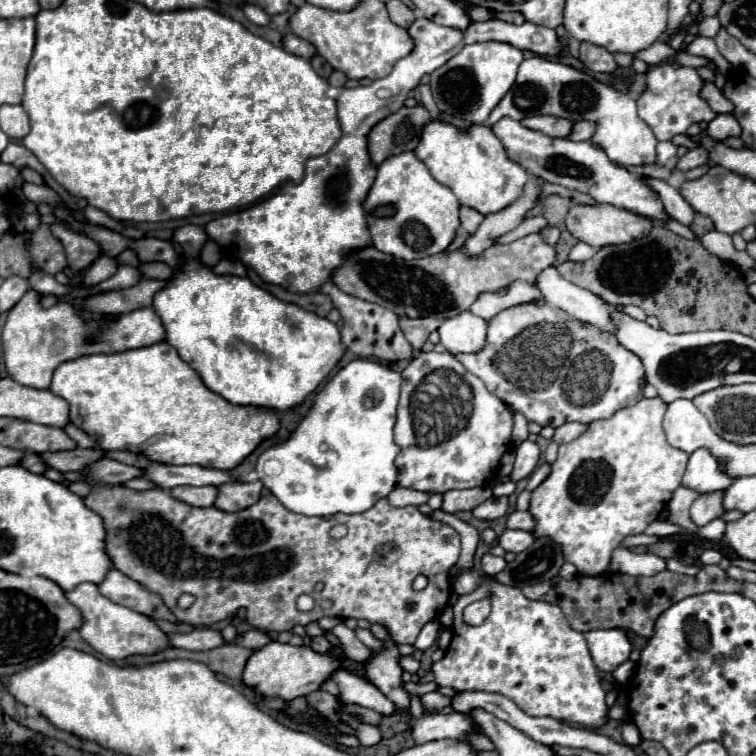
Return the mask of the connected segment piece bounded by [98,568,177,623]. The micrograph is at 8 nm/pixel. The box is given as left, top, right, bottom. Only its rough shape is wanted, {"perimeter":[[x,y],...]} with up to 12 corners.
{"perimeter":[[112,568],[98,590],[154,620],[177,622],[160,594]]}

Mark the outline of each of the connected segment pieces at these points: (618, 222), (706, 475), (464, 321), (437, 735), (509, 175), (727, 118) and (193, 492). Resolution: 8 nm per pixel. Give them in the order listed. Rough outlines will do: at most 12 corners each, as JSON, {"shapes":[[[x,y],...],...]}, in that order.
{"shapes":[[[576,204],[570,234],[596,250],[626,244],[652,222],[610,204]],[[694,450],[682,484],[710,494],[736,478],[722,474],[710,450]],[[464,310],[446,318],[440,344],[450,354],[478,352],[486,320]],[[424,712],[410,720],[416,744],[442,738],[466,742],[472,718]],[[424,126],[414,154],[462,206],[512,204],[528,172],[490,126]],[[718,114],[706,128],[714,140],[740,136],[732,114]],[[176,486],[174,498],[190,506],[212,506],[216,486]]]}

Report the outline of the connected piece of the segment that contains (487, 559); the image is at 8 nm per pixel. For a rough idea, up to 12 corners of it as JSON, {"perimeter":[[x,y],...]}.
{"perimeter":[[494,554],[482,558],[482,570],[496,576],[506,566],[506,560]]}

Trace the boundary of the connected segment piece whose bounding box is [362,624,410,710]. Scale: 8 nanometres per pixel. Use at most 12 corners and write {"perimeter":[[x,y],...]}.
{"perimeter":[[382,624],[370,626],[384,648],[364,662],[364,678],[398,708],[410,708],[402,688],[398,644]]}

